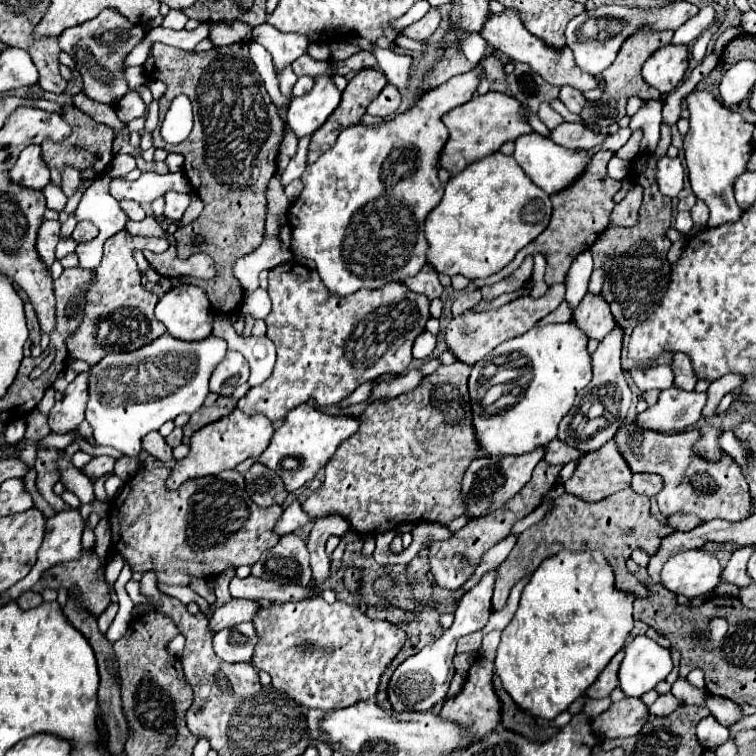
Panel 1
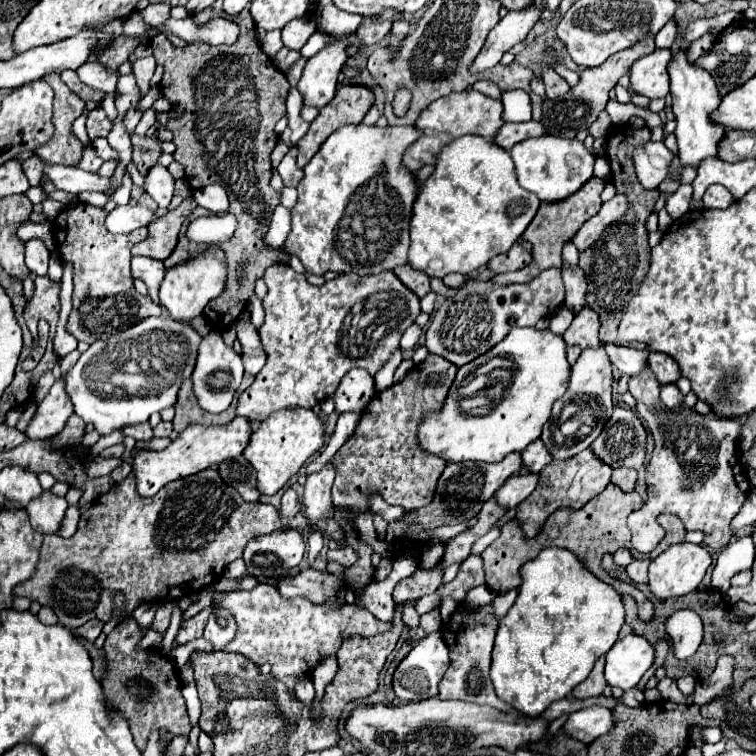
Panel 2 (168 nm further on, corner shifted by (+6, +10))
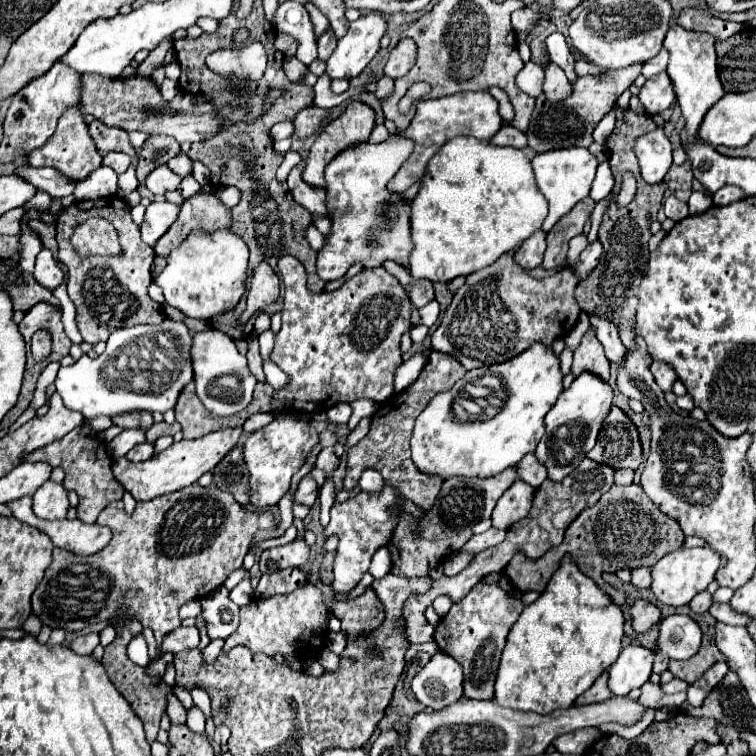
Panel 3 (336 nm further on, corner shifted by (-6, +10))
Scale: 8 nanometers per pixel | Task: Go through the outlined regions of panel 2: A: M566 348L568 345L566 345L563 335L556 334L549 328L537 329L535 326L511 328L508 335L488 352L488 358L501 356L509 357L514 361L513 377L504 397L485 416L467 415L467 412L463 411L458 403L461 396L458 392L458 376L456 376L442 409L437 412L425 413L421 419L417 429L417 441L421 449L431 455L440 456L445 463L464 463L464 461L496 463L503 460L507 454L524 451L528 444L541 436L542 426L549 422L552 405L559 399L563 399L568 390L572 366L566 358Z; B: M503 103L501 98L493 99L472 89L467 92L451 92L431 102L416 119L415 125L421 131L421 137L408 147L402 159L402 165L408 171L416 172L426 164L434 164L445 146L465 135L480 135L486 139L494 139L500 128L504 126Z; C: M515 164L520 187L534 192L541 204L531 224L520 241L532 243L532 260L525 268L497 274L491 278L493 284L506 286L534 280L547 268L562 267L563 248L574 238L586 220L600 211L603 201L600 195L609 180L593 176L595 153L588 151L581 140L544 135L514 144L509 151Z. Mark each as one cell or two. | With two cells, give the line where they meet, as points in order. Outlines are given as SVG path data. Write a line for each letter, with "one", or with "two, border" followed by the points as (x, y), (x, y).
A: one
B: one
C: two, border (593, 176), (568, 197), (554, 202), (541, 203)

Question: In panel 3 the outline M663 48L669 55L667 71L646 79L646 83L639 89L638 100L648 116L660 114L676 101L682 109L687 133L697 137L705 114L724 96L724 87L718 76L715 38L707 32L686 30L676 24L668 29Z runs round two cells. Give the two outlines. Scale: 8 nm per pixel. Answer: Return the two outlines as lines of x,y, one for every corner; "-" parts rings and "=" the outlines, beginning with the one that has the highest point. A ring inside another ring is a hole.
676,24
668,29
663,48
668,51
667,74
676,94
676,103
682,109
685,128
688,134
697,137
705,114
724,96
724,87
718,76
715,38
707,32
686,30
=
667,71
646,79
646,83
639,89
638,100
648,116
668,109
676,101
676,94

